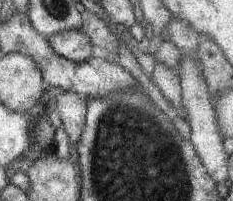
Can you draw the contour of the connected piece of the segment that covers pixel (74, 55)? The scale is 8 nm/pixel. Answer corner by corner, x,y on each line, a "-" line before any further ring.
79,28
62,31
46,37
56,54
75,63
85,63
97,55
85,31

